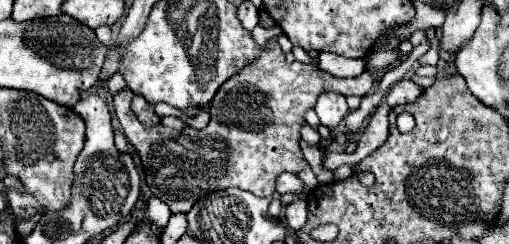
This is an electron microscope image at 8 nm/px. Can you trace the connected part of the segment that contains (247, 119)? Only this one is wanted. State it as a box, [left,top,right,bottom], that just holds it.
[114,38,374,214]

